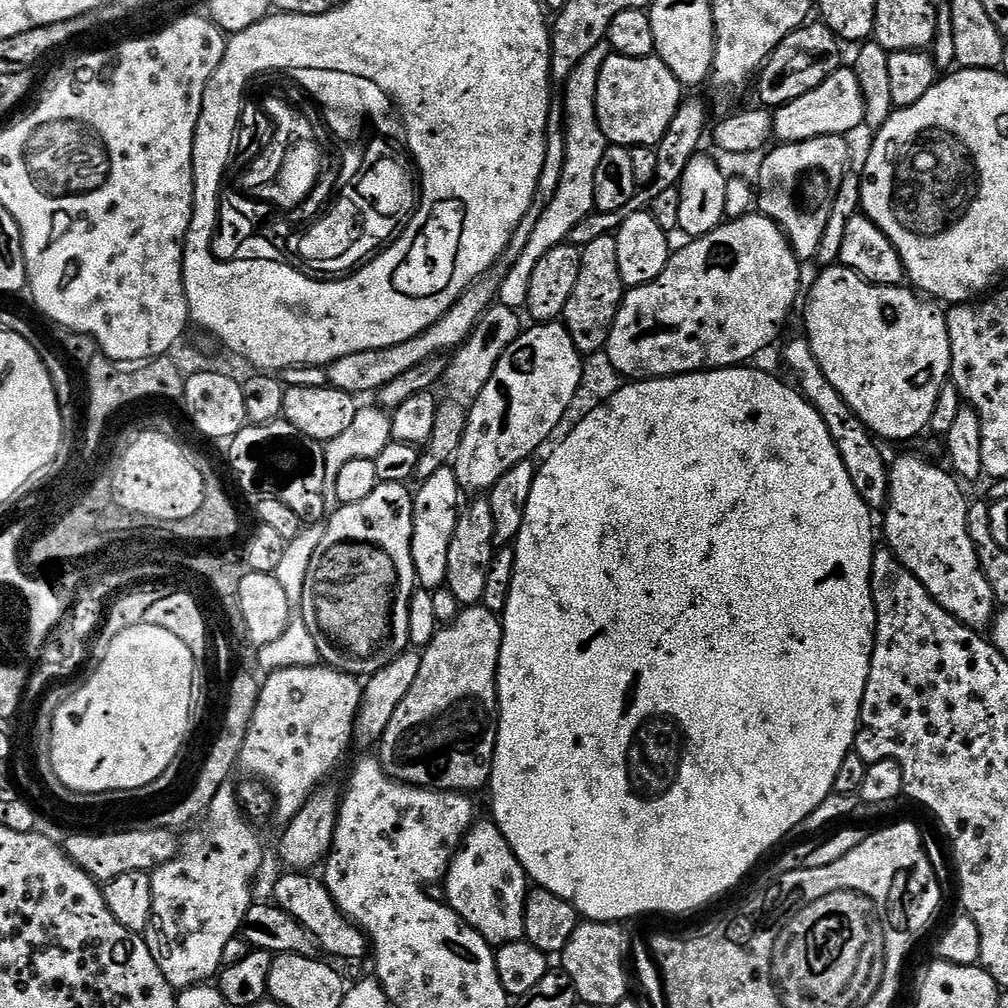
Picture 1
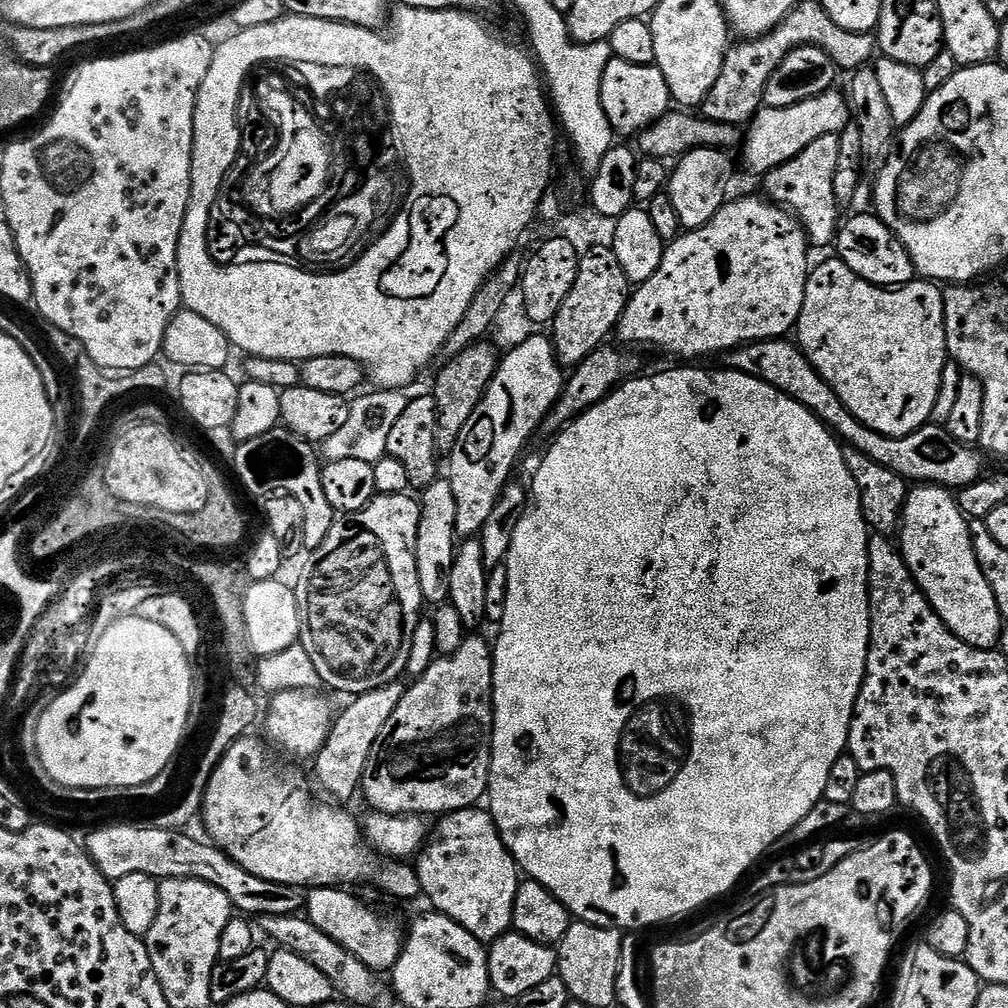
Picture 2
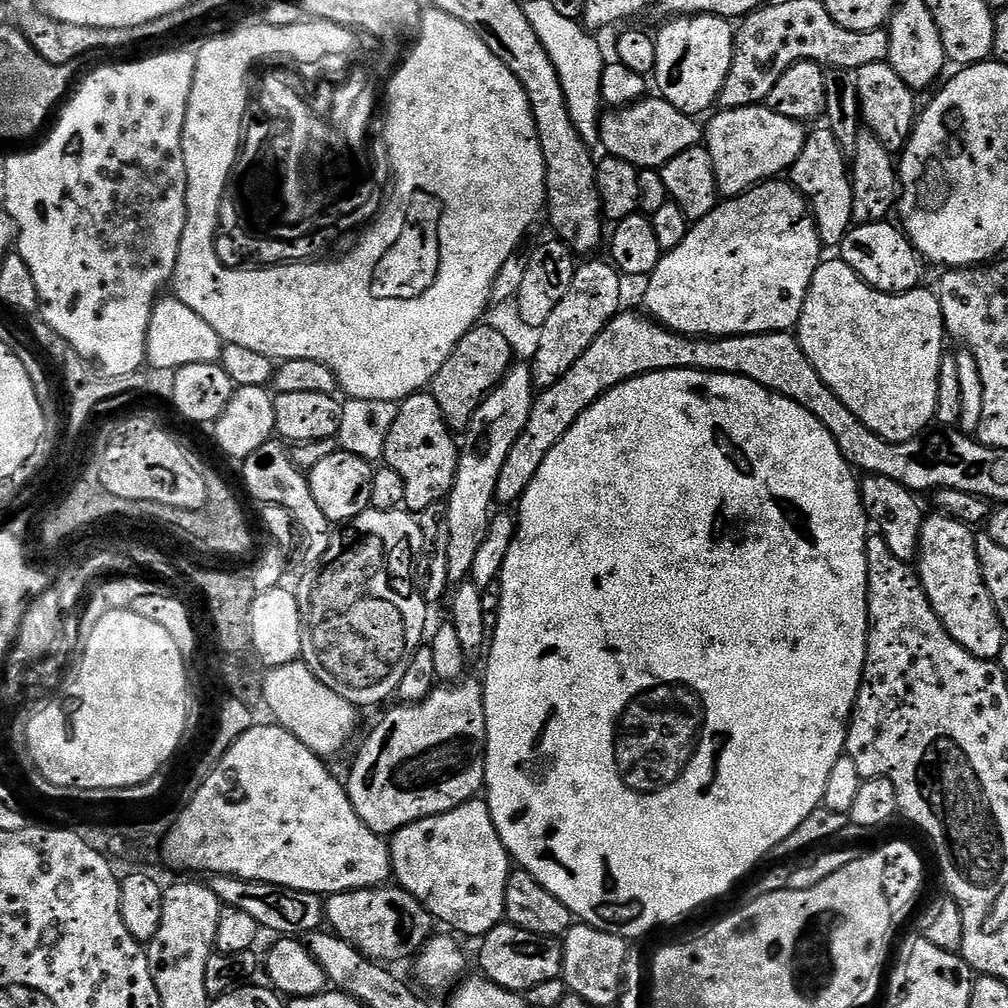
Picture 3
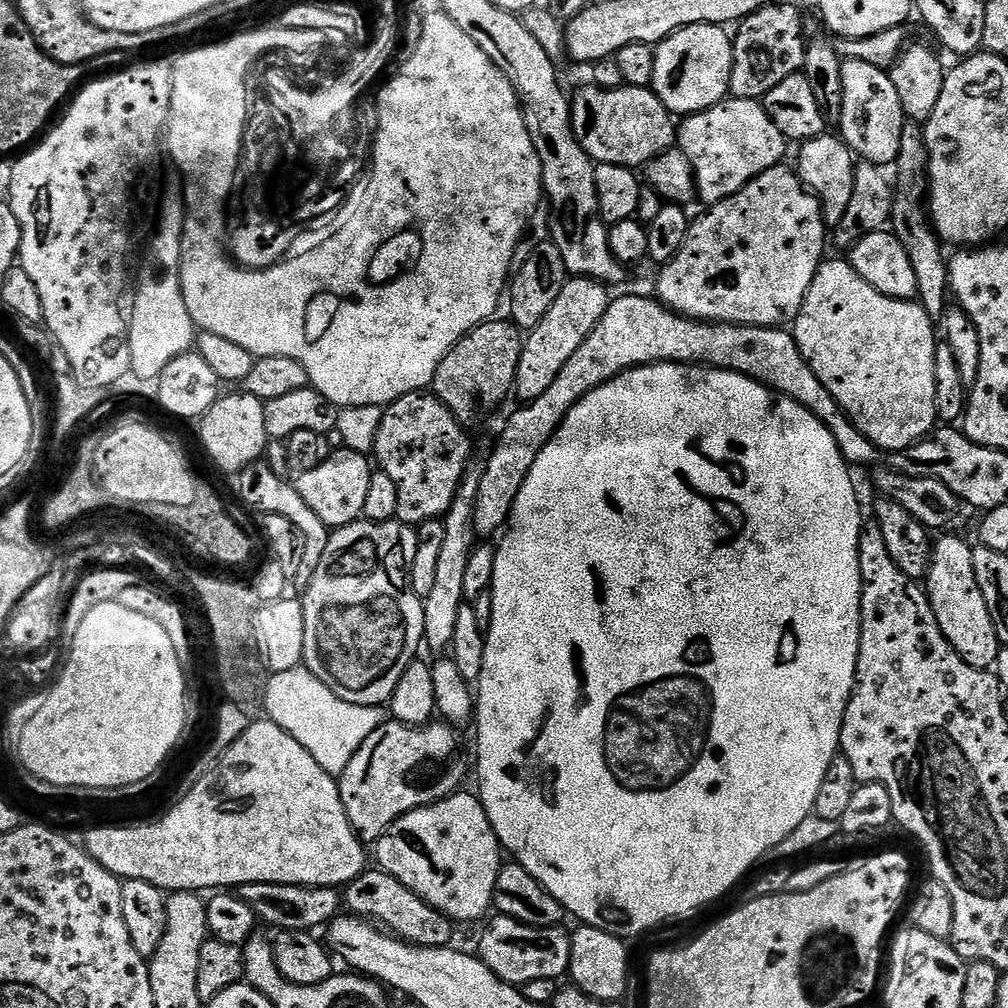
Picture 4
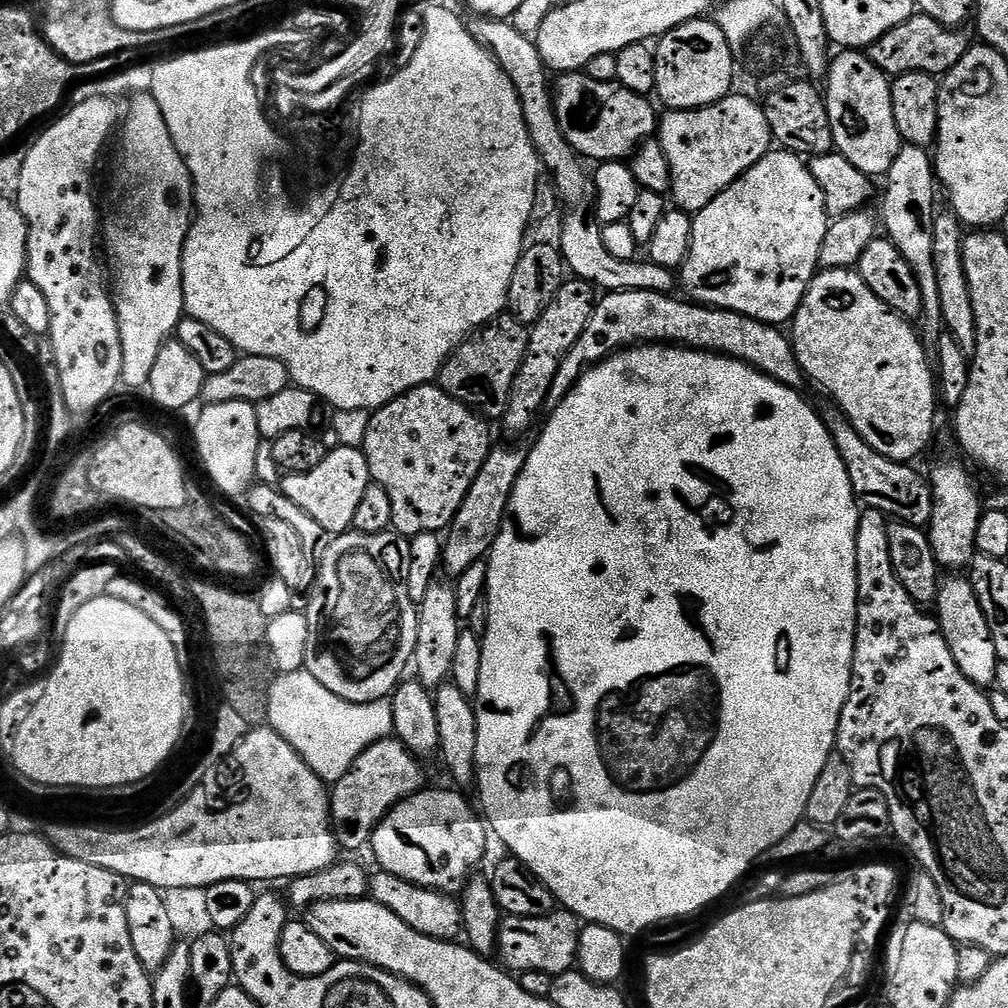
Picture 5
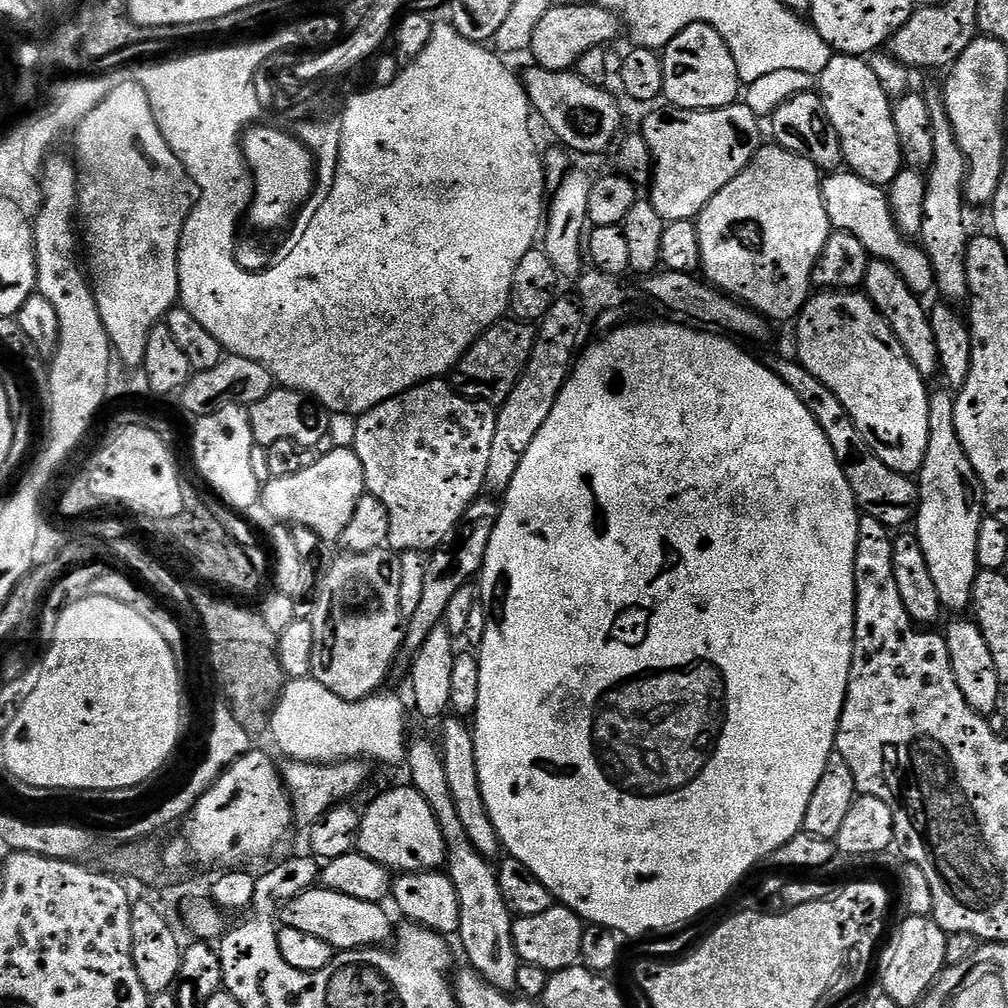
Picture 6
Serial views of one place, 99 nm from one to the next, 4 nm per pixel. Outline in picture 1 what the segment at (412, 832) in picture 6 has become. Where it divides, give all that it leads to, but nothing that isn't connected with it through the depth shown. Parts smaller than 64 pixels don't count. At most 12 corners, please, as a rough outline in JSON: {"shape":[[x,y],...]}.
{"shape":[[491,819],[473,823],[443,899],[499,946],[524,939],[530,881]]}

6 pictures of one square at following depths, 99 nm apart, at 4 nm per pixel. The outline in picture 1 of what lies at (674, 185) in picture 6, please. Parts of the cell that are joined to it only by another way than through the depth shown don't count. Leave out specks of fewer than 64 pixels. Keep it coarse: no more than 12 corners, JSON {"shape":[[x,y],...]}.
{"shape":[[855,71],[775,109],[780,144],[847,137],[864,124]]}

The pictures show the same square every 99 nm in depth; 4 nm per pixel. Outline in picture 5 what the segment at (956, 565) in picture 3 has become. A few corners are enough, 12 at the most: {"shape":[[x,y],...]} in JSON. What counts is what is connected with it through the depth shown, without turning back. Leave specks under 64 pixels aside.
{"shape":[[971,579],[941,583],[934,605],[958,670],[979,688],[1002,663]]}

